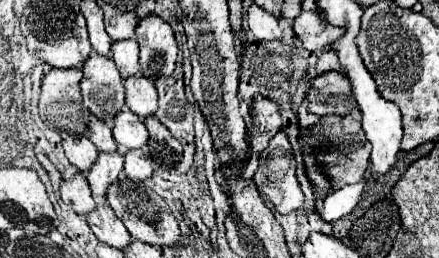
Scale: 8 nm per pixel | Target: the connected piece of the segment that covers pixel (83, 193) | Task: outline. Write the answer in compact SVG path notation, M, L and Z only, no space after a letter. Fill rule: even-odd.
M83 173L61 183L61 201L69 205L79 217L87 217L93 211L93 207L97 207Z

